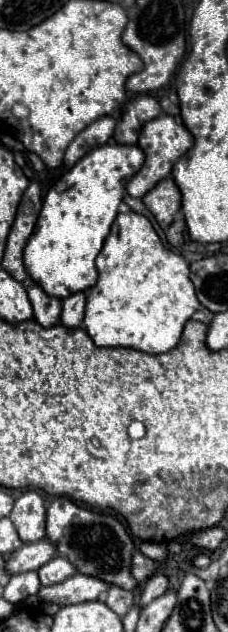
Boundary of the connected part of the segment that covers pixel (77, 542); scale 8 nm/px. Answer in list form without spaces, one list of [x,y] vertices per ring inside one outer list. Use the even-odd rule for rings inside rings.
[[[66,496],[55,497],[46,505],[46,538],[56,542],[58,554],[66,556],[68,562],[76,566],[78,572],[86,576],[100,578],[108,584],[116,584],[124,590],[134,590],[138,586],[136,578],[132,578],[132,554],[134,554],[134,540],[126,526],[114,518],[112,514],[100,514],[88,508],[82,508]]]

